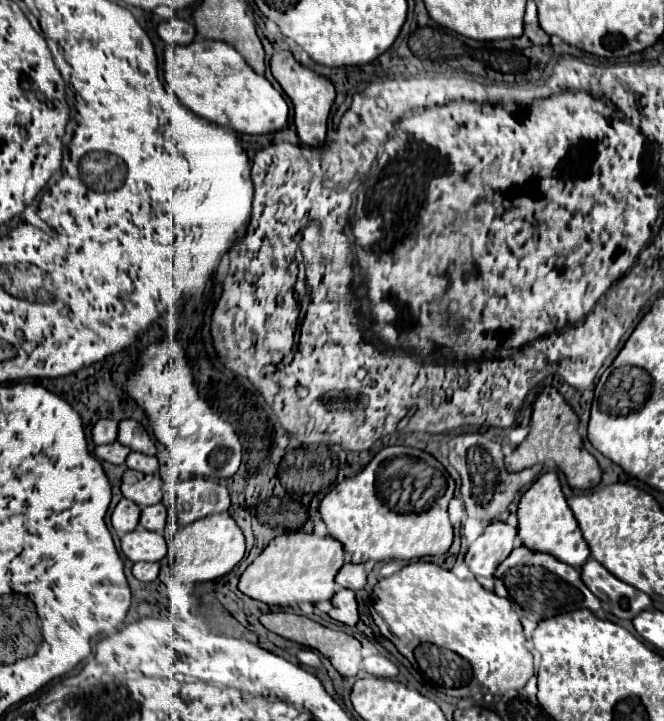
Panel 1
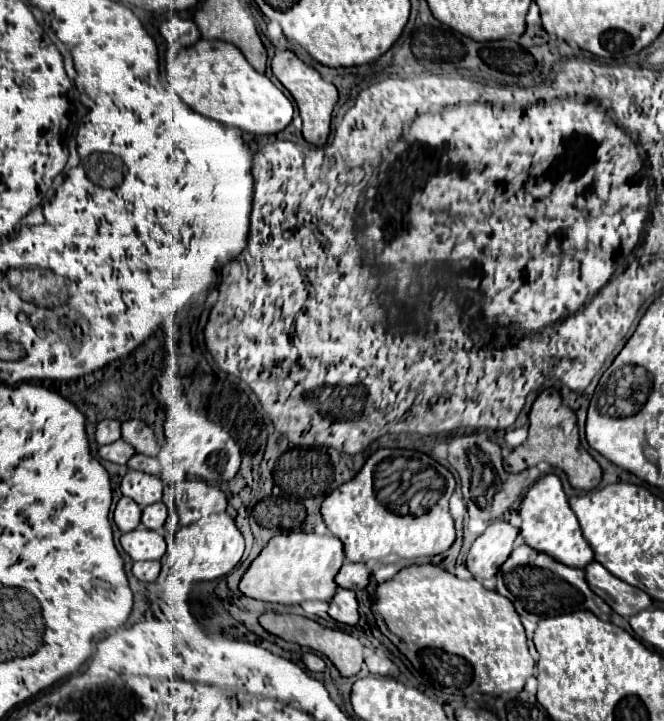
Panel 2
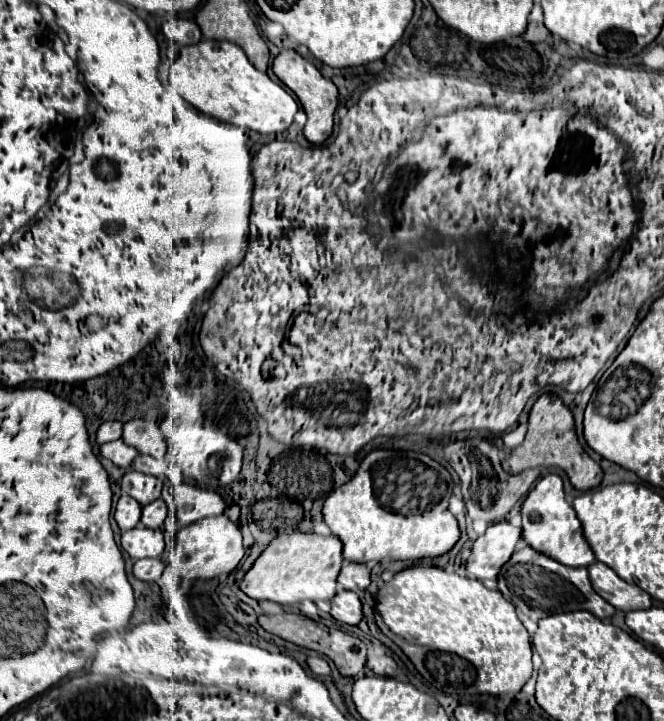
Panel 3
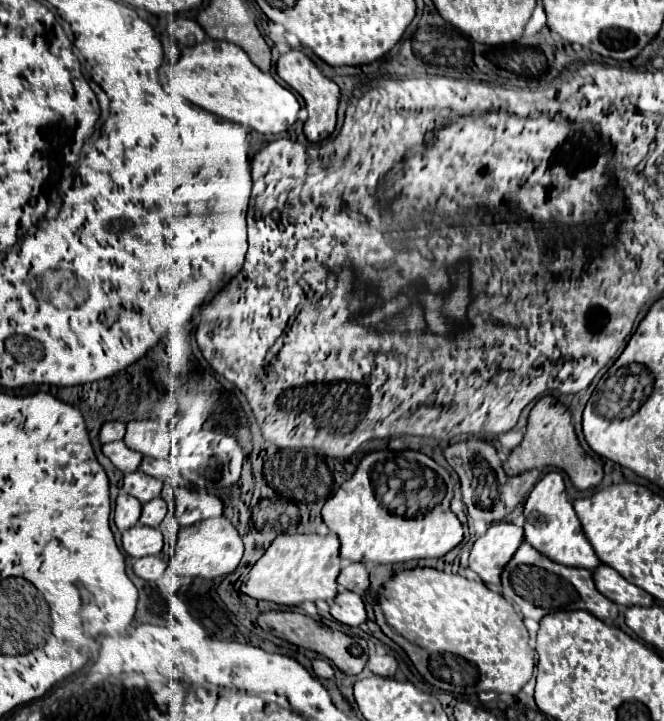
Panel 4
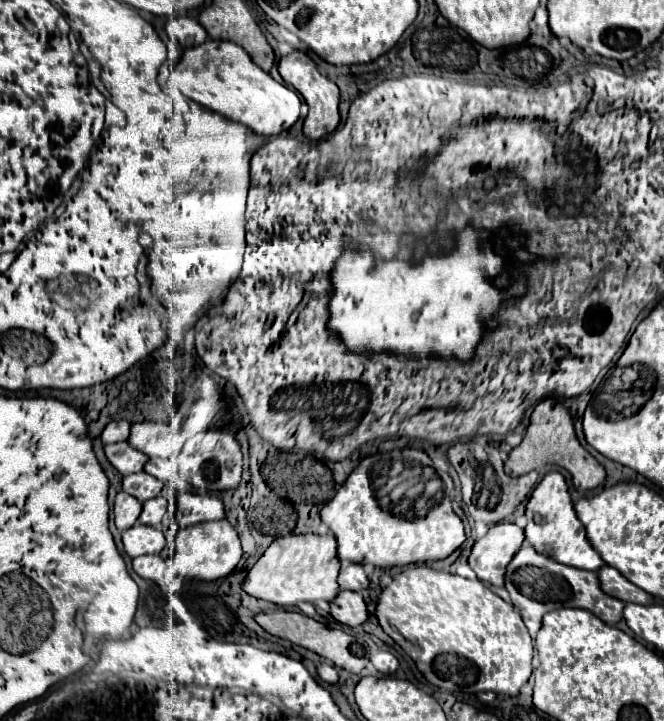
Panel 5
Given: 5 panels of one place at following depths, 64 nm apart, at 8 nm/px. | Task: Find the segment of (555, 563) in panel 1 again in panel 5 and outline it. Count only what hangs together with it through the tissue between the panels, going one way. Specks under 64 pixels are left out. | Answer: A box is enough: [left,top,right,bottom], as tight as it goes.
[506,540,624,626]

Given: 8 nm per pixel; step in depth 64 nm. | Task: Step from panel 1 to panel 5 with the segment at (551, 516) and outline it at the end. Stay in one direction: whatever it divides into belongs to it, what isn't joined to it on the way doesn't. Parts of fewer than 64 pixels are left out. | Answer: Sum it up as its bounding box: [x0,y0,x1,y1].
[524,472,604,570]

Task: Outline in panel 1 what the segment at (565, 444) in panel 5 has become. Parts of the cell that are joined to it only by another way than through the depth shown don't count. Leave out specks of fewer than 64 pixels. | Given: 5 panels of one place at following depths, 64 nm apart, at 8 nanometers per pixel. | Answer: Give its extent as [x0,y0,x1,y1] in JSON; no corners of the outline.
[506,386,602,490]

